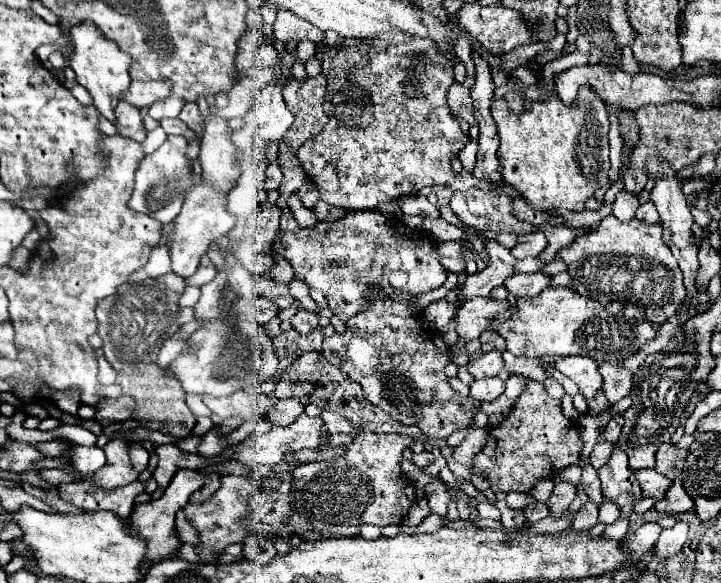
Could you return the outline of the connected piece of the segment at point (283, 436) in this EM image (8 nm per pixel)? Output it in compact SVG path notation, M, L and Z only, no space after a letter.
M300 416L294 424L290 424L286 428L272 426L270 432L266 432L262 436L252 434L244 442L240 442L238 450L234 452L234 456L230 460L236 460L236 462L248 466L250 470L256 470L256 468L262 468L262 466L274 466L286 456L286 452L296 452L296 450L302 450L302 448L318 448L320 446L320 436L322 436L322 426L324 426L322 418L308 418L308 416Z

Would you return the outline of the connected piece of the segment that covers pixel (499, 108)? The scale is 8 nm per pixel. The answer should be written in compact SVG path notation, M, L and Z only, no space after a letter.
M582 86L578 92L576 106L564 106L560 98L550 96L546 102L534 102L530 110L526 110L520 116L510 114L506 108L506 100L492 100L492 118L498 126L500 136L500 148L498 148L498 160L502 166L504 182L514 186L514 190L520 192L520 196L526 198L532 210L536 212L550 212L556 208L580 212L584 210L584 204L588 198L594 196L598 188L602 188L608 182L608 110L602 104L602 100L592 92L590 86Z

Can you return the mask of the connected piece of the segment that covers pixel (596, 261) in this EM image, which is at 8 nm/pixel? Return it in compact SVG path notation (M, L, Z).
M612 214L606 216L592 232L578 236L570 246L562 248L558 252L558 258L562 258L568 264L568 274L572 276L570 290L584 294L588 298L598 300L600 304L610 304L612 300L632 302L642 308L646 314L646 320L652 324L662 324L670 316L678 312L678 306L682 304L682 272L678 268L678 262L674 260L670 248L662 240L662 226L660 224L644 224L640 220L632 222L618 222Z

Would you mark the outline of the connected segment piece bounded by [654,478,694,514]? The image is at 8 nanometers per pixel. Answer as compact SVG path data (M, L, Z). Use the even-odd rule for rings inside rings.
M678 478L668 488L666 496L654 504L654 510L660 514L680 514L680 512L688 512L692 508L694 508L694 502L686 494L686 490Z

